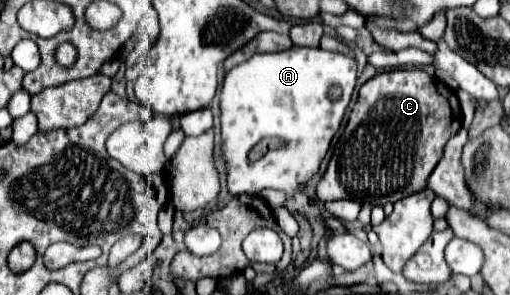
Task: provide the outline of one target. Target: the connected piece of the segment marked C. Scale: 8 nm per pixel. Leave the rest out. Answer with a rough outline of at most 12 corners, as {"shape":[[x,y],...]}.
{"shape":[[423,69],[359,89],[321,201],[423,191],[459,127]]}

